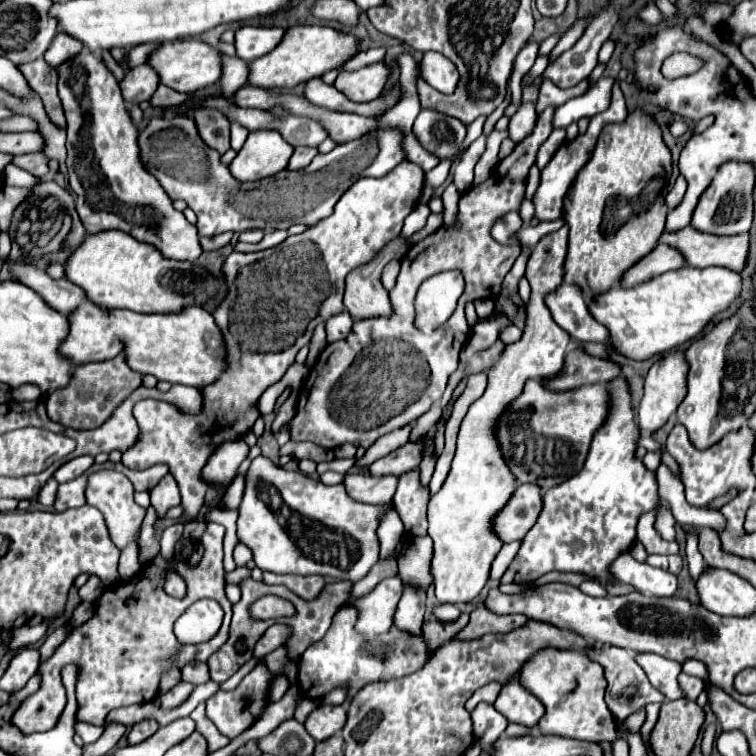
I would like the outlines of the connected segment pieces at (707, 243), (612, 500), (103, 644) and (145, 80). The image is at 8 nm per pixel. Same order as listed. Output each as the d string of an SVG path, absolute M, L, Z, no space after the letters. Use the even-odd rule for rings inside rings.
M685 226L677 232L663 232L659 242L679 250L683 254L685 266L723 266L733 272L741 272L747 258L749 236L715 236L699 232L693 226Z
M619 376L605 384L609 390L609 410L603 426L597 430L595 438L591 440L589 454L585 460L585 466L575 478L567 478L567 482L561 482L559 486L553 486L551 490L543 492L543 510L539 514L539 520L529 530L529 534L521 540L521 548L513 562L509 564L507 572L501 576L502 583L513 583L528 580L537 580L543 574L551 570L559 572L583 572L591 576L605 576L609 578L607 566L623 552L627 552L635 540L635 522L639 514L657 508L661 502L657 496L657 480L655 472L647 470L643 462L635 456L637 440L639 440L639 426L635 420L633 404L631 404L631 392L629 382L625 376Z
M207 524L207 530L201 538L201 544L205 546L203 560L197 568L191 568L183 560L173 560L173 568L185 578L187 582L187 594L183 598L173 598L163 592L163 582L169 572L169 564L157 556L157 566L161 570L161 576L155 580L149 580L147 576L135 576L131 582L121 582L113 588L107 588L95 608L95 616L85 622L79 628L73 628L65 642L55 650L55 654L39 666L41 672L41 688L23 700L19 710L13 716L13 724L23 732L45 732L51 730L63 708L65 708L65 688L61 682L61 668L67 662L81 662L81 692L77 694L77 720L91 722L95 726L103 726L107 714L113 708L119 706L131 706L141 702L151 702L157 694L157 684L161 670L165 670L167 662L161 662L161 658L175 658L177 666L183 668L187 662L207 662L207 658L217 652L229 632L229 620L231 620L231 602L225 596L225 580L223 580L223 536L225 528L221 524ZM199 598L213 598L221 604L225 610L223 626L219 634L215 634L209 642L203 644L187 644L181 646L173 634L173 624L195 600Z
M147 64L129 70L119 82L119 88L127 104L141 104L143 100L149 100L157 90L157 86L159 86L159 76Z

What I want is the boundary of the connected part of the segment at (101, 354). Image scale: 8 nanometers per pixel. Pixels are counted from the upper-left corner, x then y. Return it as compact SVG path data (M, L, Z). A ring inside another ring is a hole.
M83 300L79 310L67 316L71 326L67 338L59 344L59 352L75 366L117 356L123 350L123 344L107 332L107 316L109 314L105 314L103 308Z

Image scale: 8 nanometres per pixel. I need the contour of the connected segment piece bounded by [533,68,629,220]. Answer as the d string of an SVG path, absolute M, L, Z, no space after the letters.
M626 68L620 70L618 78L612 88L611 106L609 106L605 112L601 112L601 114L597 114L597 116L591 118L591 124L589 124L589 128L587 128L585 134L577 136L577 138L571 140L571 142L561 144L559 150L555 152L555 156L551 158L551 162L541 170L539 186L537 186L535 194L533 194L535 218L539 218L539 220L557 220L557 218L561 218L563 198L565 198L569 186L573 184L577 172L579 172L579 170L587 164L587 160L591 158L591 152L593 152L593 148L595 148L595 142L597 142L597 136L599 136L601 128L603 128L605 124L609 124L609 122L623 122L623 120L627 118L627 106L625 106L625 98L623 98L623 92L621 92L619 82L624 80L628 74L629 71Z

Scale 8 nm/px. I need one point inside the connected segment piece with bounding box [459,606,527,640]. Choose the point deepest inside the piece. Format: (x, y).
(482, 621)

